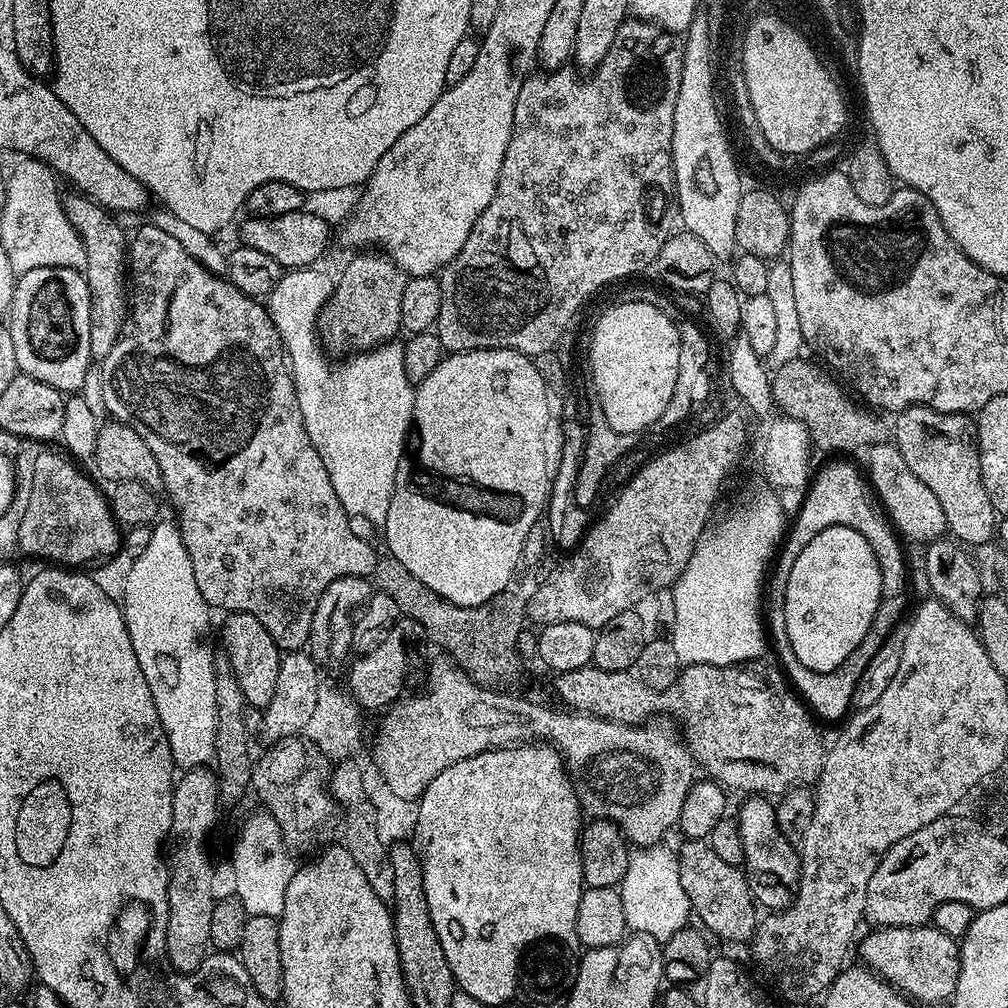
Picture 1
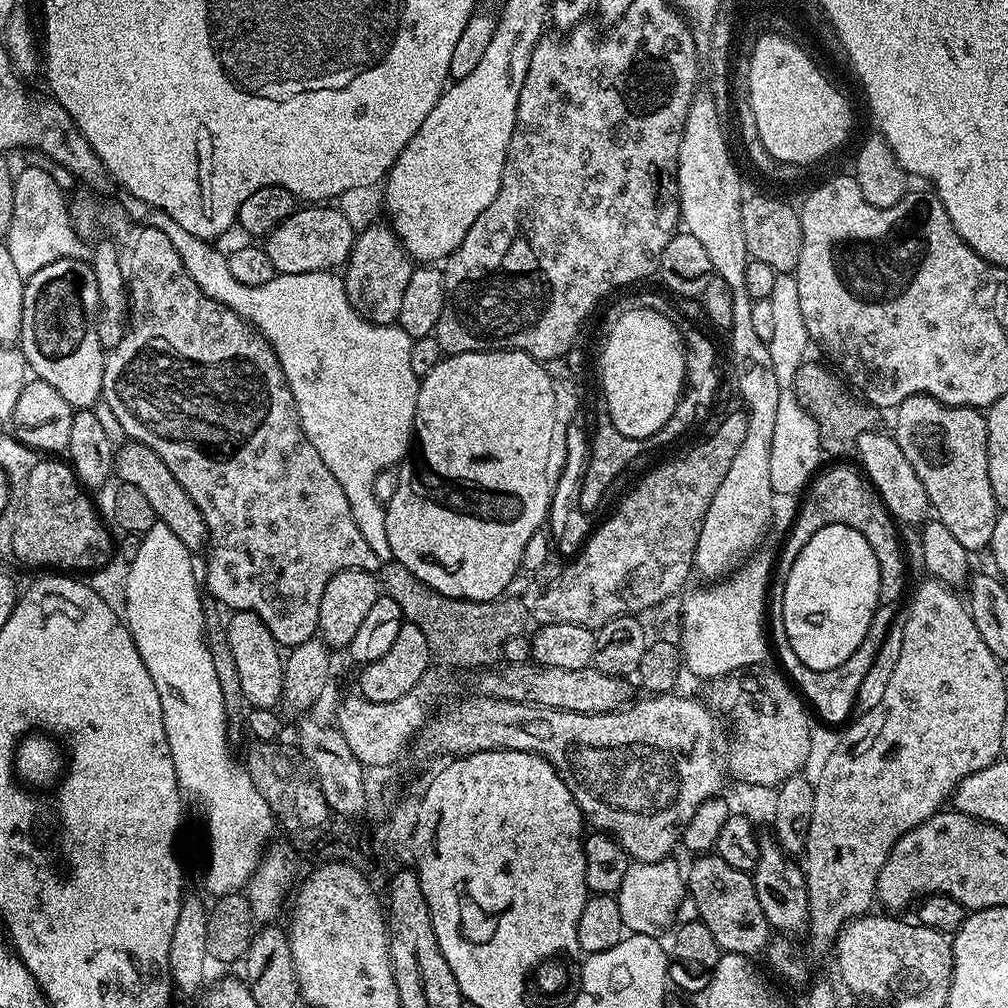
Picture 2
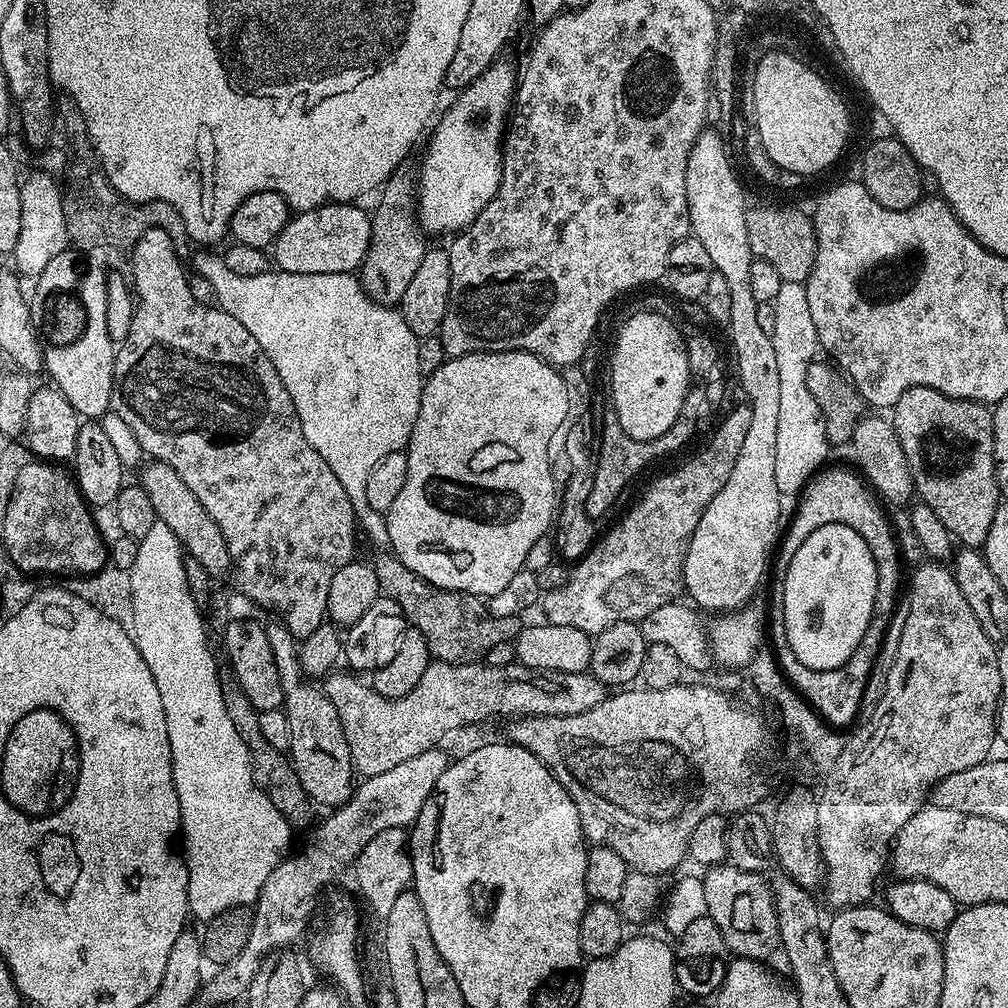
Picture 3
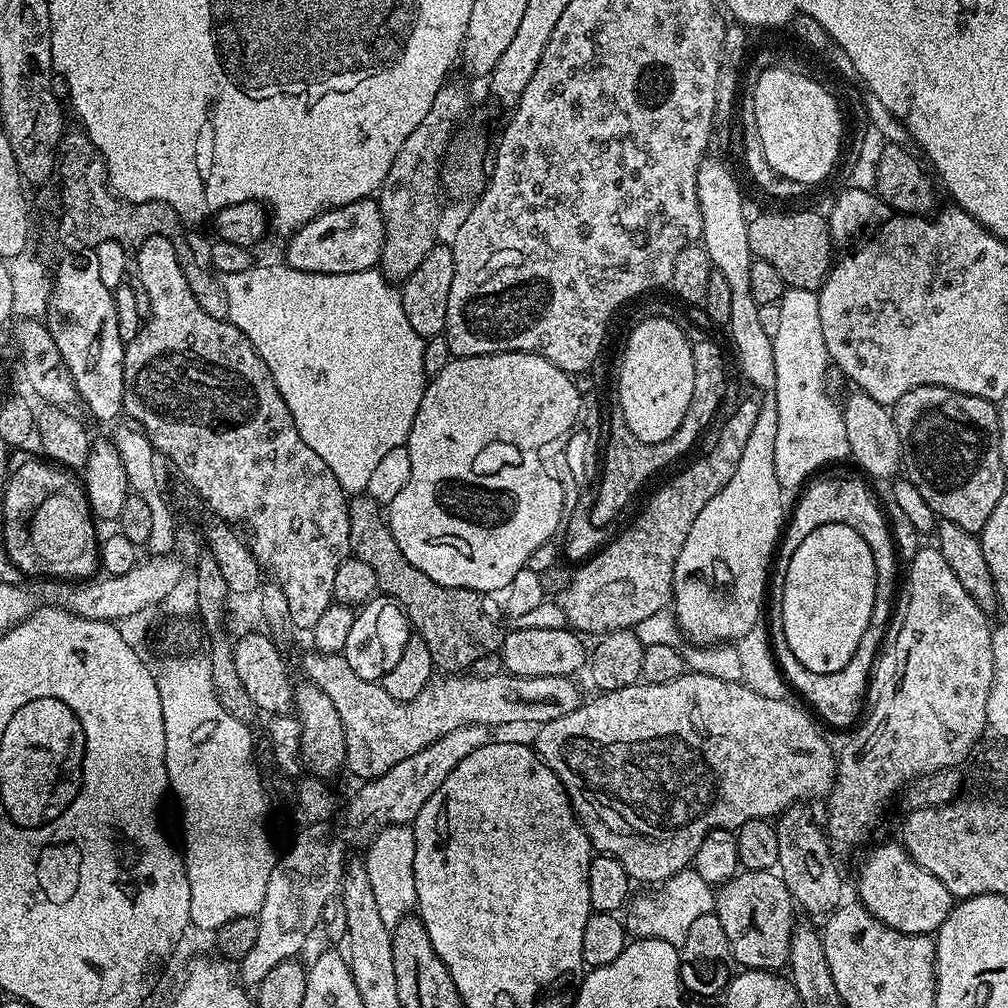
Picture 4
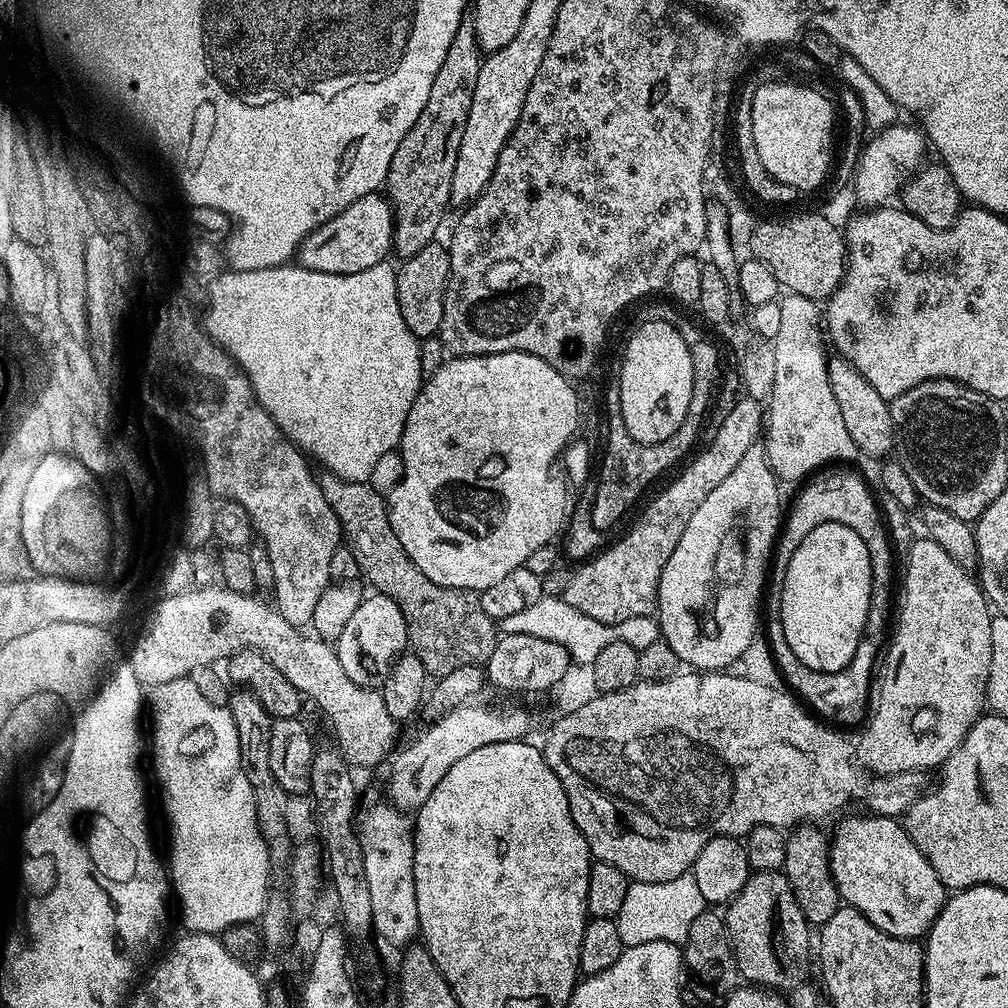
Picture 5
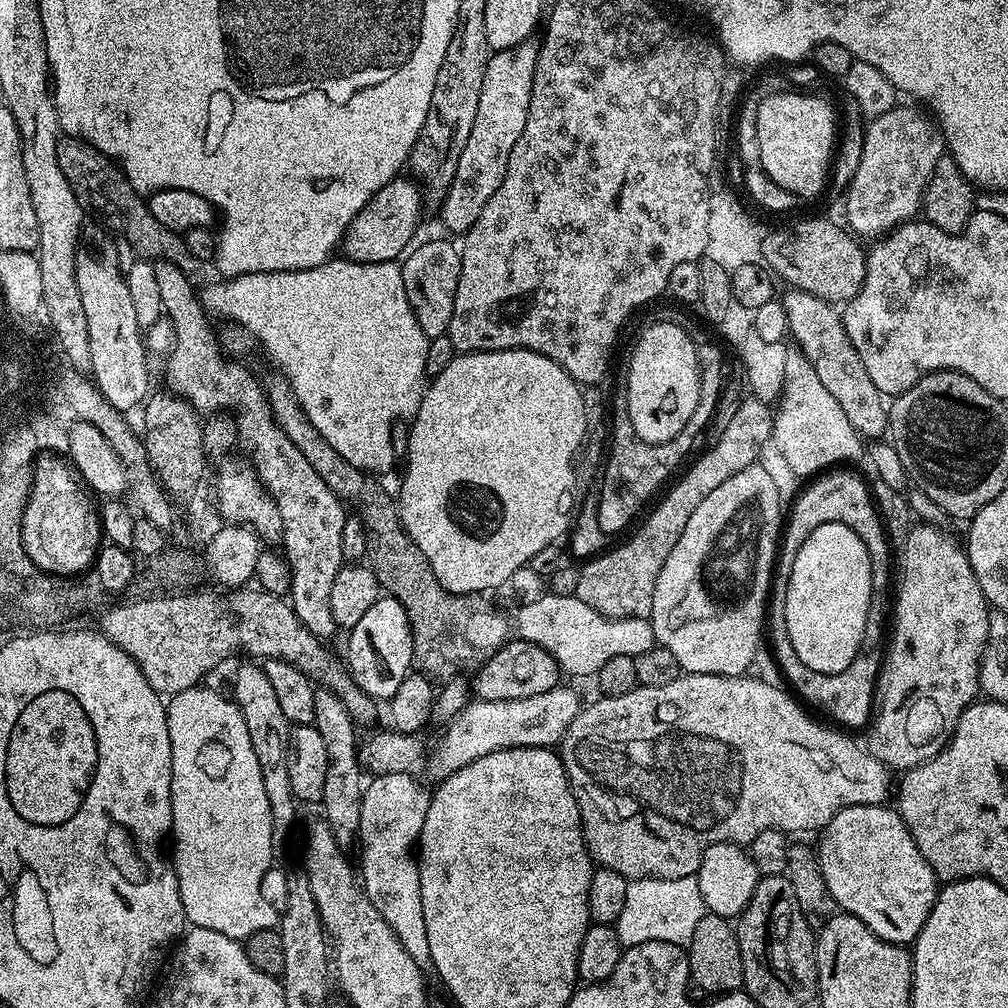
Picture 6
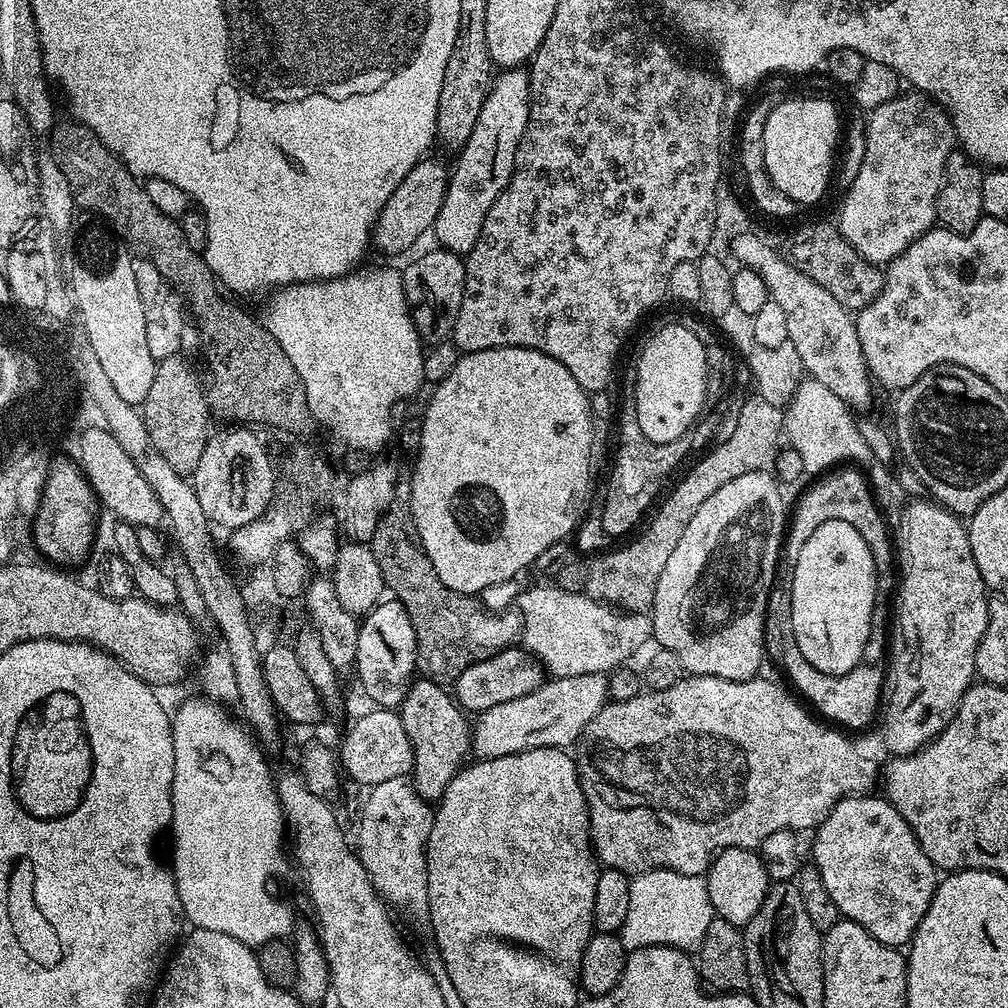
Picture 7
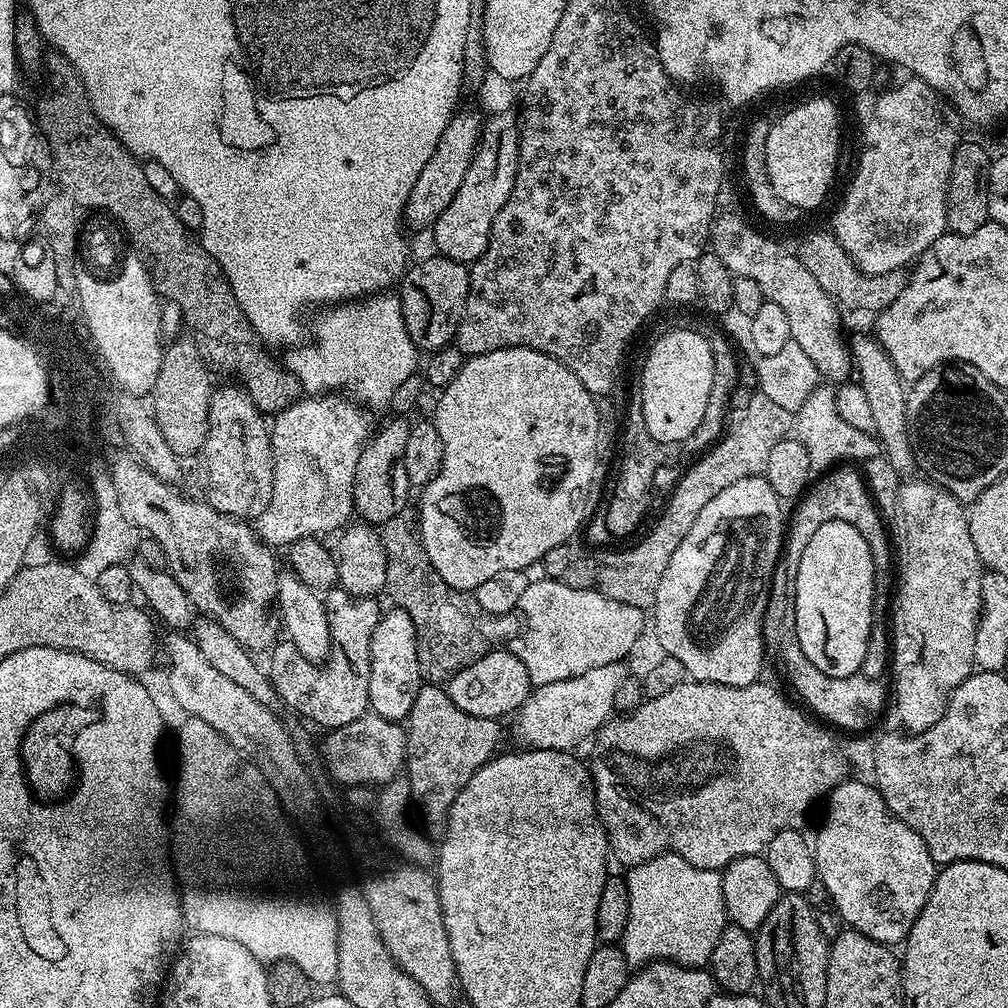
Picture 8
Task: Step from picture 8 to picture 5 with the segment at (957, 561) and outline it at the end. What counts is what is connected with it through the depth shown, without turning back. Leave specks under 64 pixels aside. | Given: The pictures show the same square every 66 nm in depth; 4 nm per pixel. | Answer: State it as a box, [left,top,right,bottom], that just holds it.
[854,538,993,776]

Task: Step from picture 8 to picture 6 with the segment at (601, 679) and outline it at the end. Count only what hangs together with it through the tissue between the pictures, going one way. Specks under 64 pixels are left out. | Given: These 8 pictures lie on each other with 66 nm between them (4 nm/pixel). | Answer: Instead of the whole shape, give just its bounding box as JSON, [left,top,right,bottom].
[427,686,582,782]

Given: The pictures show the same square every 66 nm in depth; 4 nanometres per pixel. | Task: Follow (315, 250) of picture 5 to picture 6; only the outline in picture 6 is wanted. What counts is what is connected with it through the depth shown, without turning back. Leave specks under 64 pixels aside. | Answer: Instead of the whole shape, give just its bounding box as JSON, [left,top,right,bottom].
[342,178,422,264]

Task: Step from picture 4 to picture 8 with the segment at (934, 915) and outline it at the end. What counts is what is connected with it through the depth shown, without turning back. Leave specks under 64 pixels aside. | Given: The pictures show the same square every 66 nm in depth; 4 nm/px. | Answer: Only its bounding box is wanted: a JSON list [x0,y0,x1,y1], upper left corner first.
[814,778,938,945]

